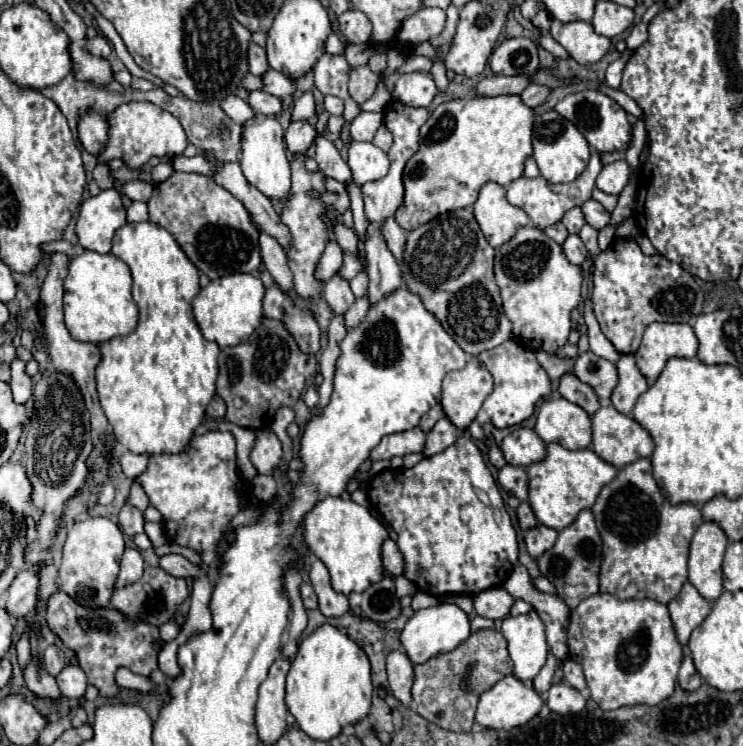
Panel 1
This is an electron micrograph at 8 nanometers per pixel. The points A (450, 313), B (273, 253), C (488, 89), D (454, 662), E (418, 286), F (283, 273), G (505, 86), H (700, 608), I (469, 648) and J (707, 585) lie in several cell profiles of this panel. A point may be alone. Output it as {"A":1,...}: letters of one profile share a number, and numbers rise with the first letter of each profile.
{"A":1,"B":2,"C":3,"D":4,"E":1,"F":2,"G":3,"H":5,"I":4,"J":6}

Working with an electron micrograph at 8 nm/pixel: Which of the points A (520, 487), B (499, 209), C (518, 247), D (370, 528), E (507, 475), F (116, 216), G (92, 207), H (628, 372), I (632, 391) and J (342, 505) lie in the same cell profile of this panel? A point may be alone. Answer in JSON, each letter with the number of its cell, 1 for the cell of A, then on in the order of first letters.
{"A":1,"B":2,"C":3,"D":4,"E":1,"F":5,"G":5,"H":6,"I":6,"J":4}

